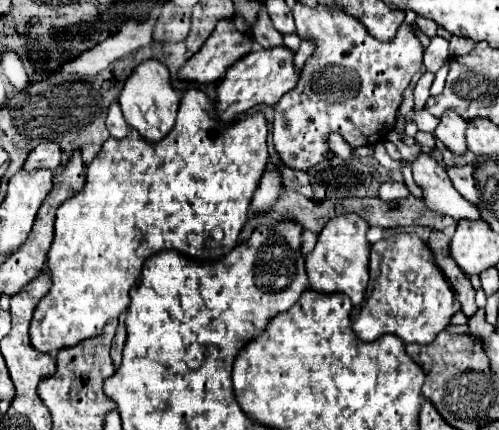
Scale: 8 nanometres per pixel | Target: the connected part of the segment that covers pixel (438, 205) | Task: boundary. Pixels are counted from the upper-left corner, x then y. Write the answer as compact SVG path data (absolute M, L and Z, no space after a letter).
M420 154L412 162L412 174L414 182L424 190L424 202L432 210L444 212L456 220L480 218L478 208L464 196L460 196L460 192L448 180L448 174L428 154Z

